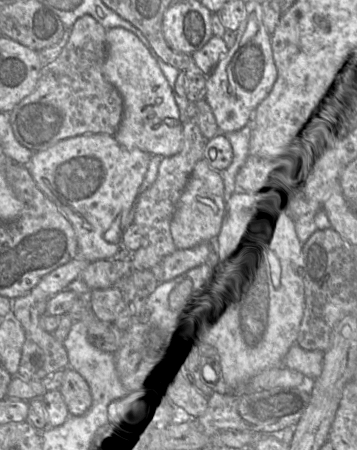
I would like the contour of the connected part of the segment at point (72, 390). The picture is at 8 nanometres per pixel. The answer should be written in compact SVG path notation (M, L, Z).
M71 367L64 369L62 384L58 390L64 398L70 415L81 416L92 404L92 394L88 383Z

